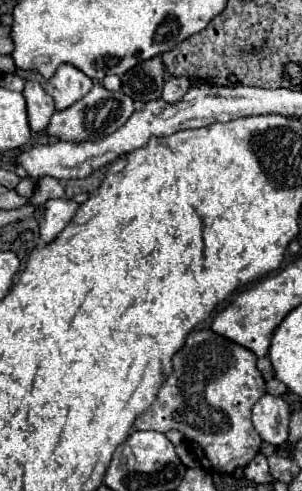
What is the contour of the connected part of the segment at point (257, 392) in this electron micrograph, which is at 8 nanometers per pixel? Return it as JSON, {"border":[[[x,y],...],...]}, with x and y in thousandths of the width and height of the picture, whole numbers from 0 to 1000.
{"border":[[[695,668],[629,676],[609,709],[570,733],[570,766],[536,782],[517,819],[450,851],[444,868],[457,876],[517,880],[583,872],[616,884],[623,908],[649,921],[662,949],[689,961],[768,965],[775,953],[815,949],[868,908],[868,896],[828,859],[834,827],[881,802],[881,782],[848,749],[848,733],[854,729],[834,713],[702,676]]]}

